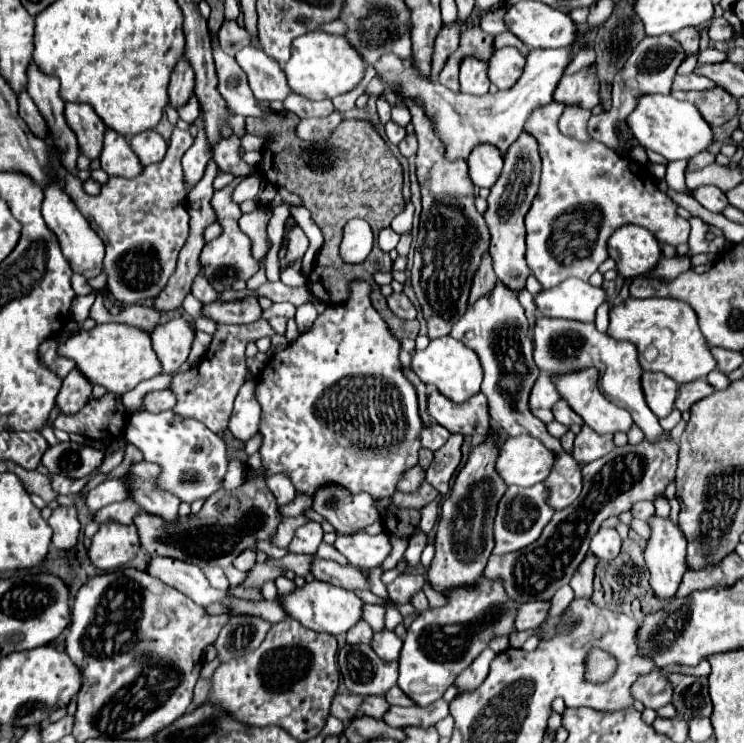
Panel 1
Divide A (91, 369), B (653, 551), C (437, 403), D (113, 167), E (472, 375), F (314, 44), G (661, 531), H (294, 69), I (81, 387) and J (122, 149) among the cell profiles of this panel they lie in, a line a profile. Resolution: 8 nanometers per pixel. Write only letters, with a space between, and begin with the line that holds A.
A
B G
C
D J
E
F H
I

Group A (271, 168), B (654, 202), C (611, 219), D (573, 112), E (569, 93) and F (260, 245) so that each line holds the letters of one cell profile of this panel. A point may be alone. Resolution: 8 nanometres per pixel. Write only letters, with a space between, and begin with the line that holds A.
A
B C
D
E
F

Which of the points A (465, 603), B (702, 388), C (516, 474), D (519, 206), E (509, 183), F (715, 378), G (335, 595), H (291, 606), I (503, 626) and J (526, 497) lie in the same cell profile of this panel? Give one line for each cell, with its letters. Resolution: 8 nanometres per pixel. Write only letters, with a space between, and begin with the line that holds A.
A I
B
C
D E
F
G H
J

